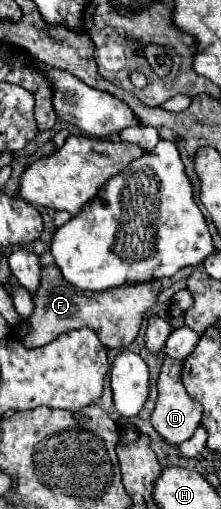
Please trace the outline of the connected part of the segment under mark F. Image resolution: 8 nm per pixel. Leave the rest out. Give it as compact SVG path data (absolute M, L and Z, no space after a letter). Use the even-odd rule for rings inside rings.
M56 264L42 268L42 284L38 294L32 298L36 308L30 320L22 320L16 330L16 338L24 342L28 348L38 348L52 342L56 336L76 330L76 328L92 328L96 334L102 334L102 344L106 348L124 348L138 336L142 328L142 320L152 306L156 306L158 292L162 288L160 280L150 280L142 284L118 286L104 292L82 292L68 284L62 278L62 272Z

